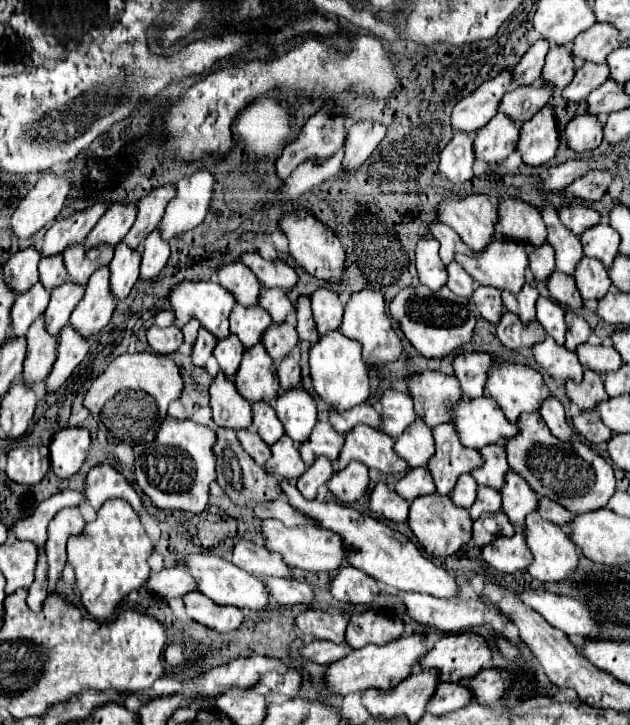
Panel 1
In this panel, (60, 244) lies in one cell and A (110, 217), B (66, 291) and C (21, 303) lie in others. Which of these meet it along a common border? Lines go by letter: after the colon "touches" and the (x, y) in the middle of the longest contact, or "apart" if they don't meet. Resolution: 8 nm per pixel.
A: touches (95, 225)
B: apart
C: apart

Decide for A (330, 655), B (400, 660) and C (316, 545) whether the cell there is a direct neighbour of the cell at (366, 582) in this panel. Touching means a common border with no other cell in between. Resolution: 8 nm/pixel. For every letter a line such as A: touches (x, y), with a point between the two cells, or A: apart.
A: apart
B: apart
C: touches (340, 568)

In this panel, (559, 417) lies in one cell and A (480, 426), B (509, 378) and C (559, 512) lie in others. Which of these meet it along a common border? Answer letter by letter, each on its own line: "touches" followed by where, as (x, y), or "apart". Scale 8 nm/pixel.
A: apart
B: touches (542, 402)
C: apart

